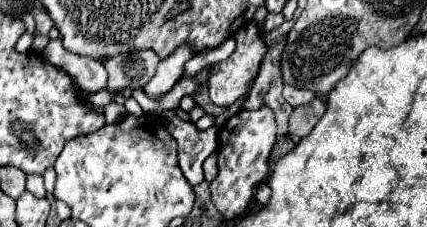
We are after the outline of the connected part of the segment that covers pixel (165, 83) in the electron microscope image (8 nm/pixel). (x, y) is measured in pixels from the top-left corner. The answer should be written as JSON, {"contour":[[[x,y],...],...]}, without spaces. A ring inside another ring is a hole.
{"contour":[[[180,46],[176,48],[166,60],[162,60],[158,64],[158,72],[143,88],[144,91],[152,98],[159,98],[162,94],[170,91],[178,82],[180,74],[182,74],[182,66],[186,60],[190,60],[194,54],[190,50],[190,46]]]}

